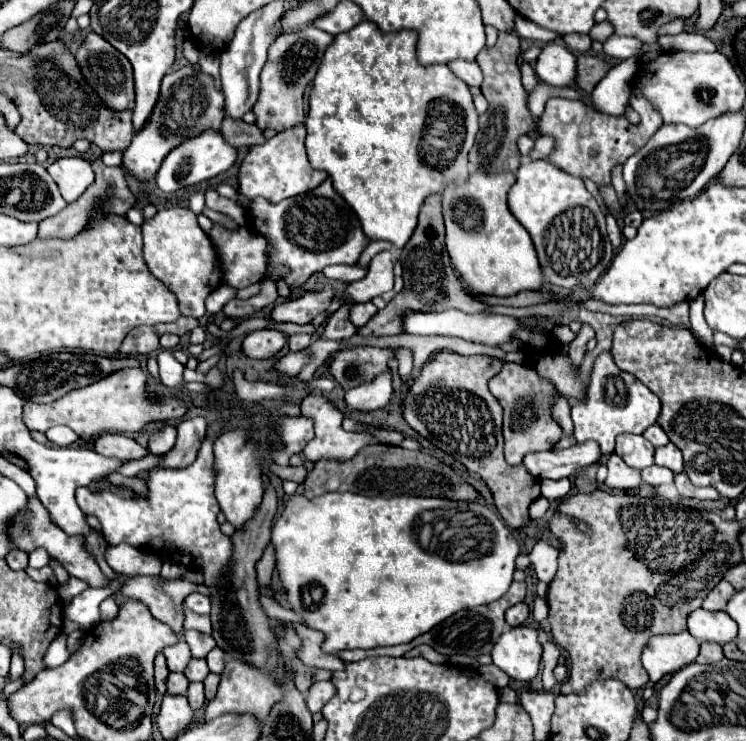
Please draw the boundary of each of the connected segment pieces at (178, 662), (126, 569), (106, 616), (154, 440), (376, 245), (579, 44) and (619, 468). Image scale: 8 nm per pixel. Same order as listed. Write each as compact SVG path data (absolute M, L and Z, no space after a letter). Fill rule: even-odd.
M180 639L176 645L166 647L166 649L164 649L164 655L166 655L166 661L168 661L168 669L170 669L170 671L178 671L178 673L182 673L182 671L186 669L188 661L192 659L188 643L182 641L182 639Z
M120 543L106 549L106 561L116 573L132 575L160 575L162 561L154 553L144 553L132 545Z
M112 597L105 599L100 604L100 619L101 621L113 620L119 612L119 606Z
M164 425L160 431L154 431L150 435L148 449L154 455L164 455L164 453L168 453L174 447L174 443L176 443L176 427Z
M370 241L368 245L366 245L366 249L362 251L362 255L360 255L360 259L358 259L358 267L368 267L368 263L370 263L370 259L376 255L376 253L380 253L380 251L386 251L386 249L392 249L392 245L388 243L388 241Z
M580 33L566 35L564 41L566 41L568 49L572 49L576 53L588 53L590 51L590 45L592 45L592 39L588 35L580 35Z
M616 453L608 457L608 477L606 477L606 487L608 489L636 489L640 487L640 471L630 469Z

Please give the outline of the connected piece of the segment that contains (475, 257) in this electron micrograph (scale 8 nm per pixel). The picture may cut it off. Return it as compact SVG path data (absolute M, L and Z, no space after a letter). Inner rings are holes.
M474 171L468 183L448 185L442 193L446 249L460 277L468 283L470 291L474 293L512 297L520 291L538 291L544 285L544 275L536 257L534 243L528 231L524 231L524 227L514 219L514 215L508 211L508 205L506 205L506 195L512 185L514 185L514 175L484 175L484 171Z

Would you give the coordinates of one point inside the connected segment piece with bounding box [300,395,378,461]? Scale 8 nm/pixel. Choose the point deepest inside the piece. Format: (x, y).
(331, 441)

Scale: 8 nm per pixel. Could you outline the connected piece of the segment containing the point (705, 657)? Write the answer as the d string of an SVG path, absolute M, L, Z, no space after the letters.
M702 643L696 663L710 665L710 663L718 663L722 657L724 657L722 655L722 645L718 645L718 643Z

